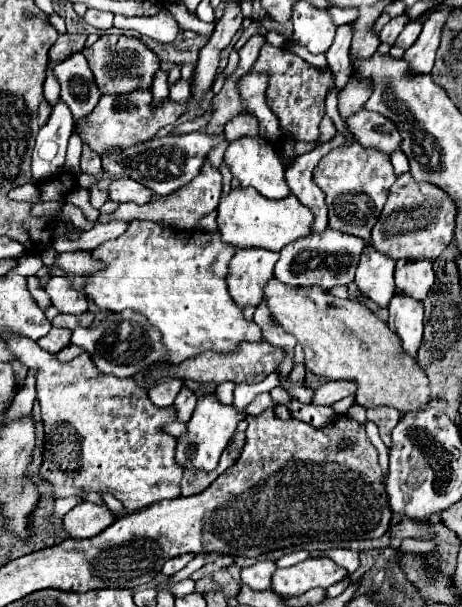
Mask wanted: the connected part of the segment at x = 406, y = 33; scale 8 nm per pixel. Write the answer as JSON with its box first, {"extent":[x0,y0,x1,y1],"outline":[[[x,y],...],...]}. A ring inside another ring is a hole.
{"extent":[394,20,422,50],"outline":[[[410,20],[410,22],[406,24],[406,28],[400,32],[400,36],[398,36],[398,40],[396,40],[394,46],[400,46],[400,48],[408,50],[408,48],[416,42],[416,38],[420,36],[420,32],[422,32],[422,22]]]}

